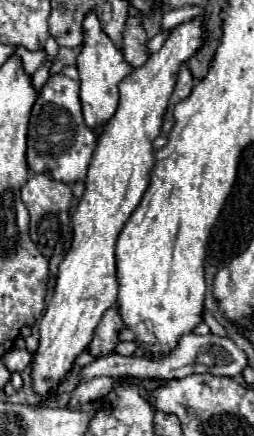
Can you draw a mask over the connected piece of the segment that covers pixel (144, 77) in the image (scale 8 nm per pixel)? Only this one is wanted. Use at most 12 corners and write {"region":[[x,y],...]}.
{"region":[[202,17],[120,83],[38,325],[48,399],[116,305],[116,239]]}

